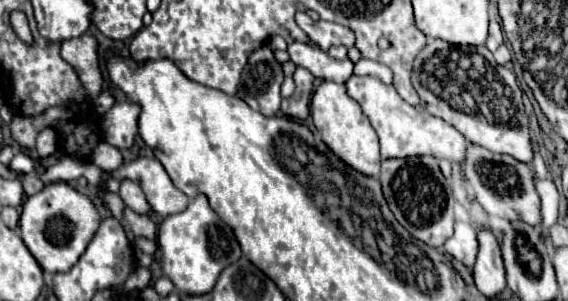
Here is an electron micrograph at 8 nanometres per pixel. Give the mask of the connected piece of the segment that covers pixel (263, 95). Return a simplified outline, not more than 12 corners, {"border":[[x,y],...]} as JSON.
{"border":[[269,46],[249,56],[237,96],[277,116],[283,70]]}

